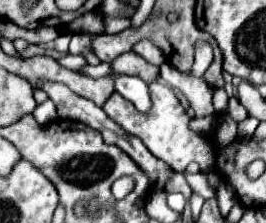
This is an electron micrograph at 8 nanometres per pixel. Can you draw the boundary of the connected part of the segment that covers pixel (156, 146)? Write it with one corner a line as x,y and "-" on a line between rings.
151,83
149,85
149,95
151,95
151,109
147,113
141,113
135,109
135,105
131,101
127,101
125,97
121,97
119,93
113,93
109,97
109,101
103,105
105,113
117,123
121,125
129,135
135,135
143,141
143,145
161,161
165,161
171,169
175,171
185,171
185,167
191,161
197,161
201,171
213,171
215,161
213,161
213,149
209,147
209,141
191,131
189,129
189,115
185,113
185,109
181,107
177,95
173,93
171,87
163,85
163,83

